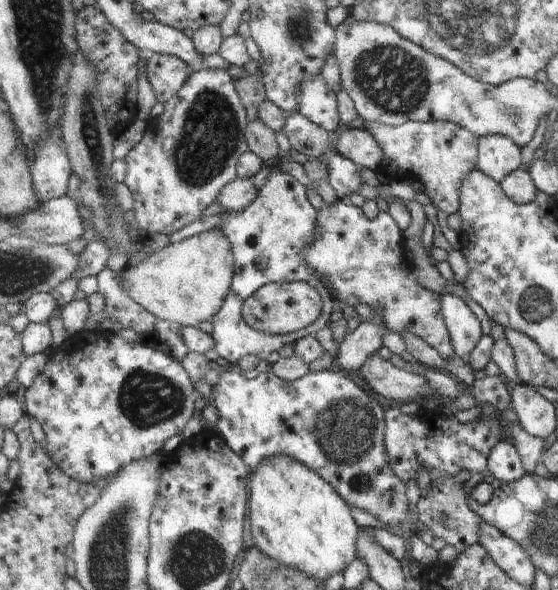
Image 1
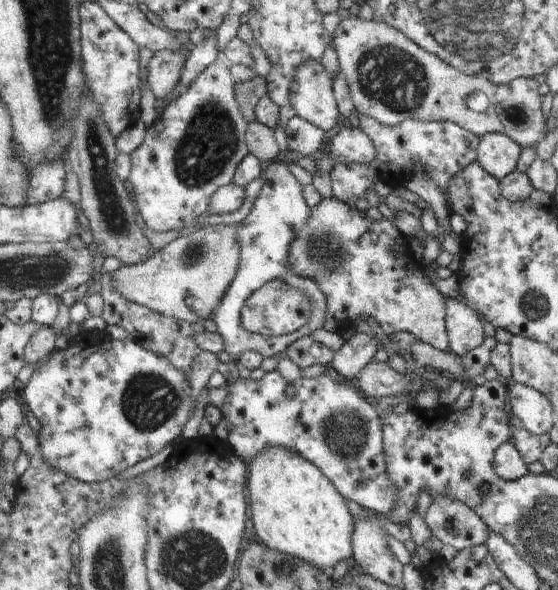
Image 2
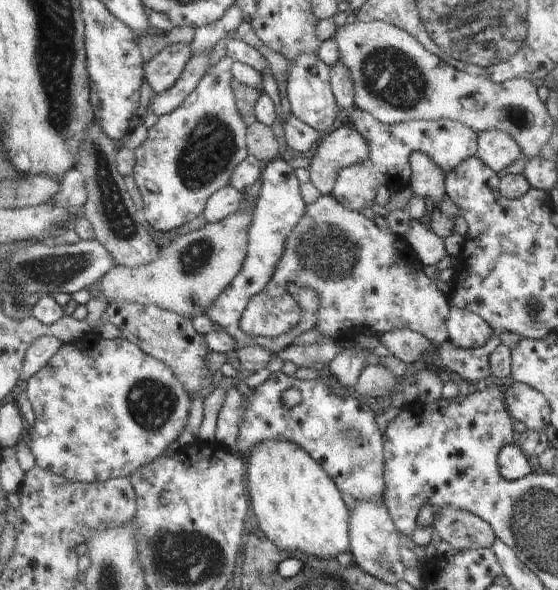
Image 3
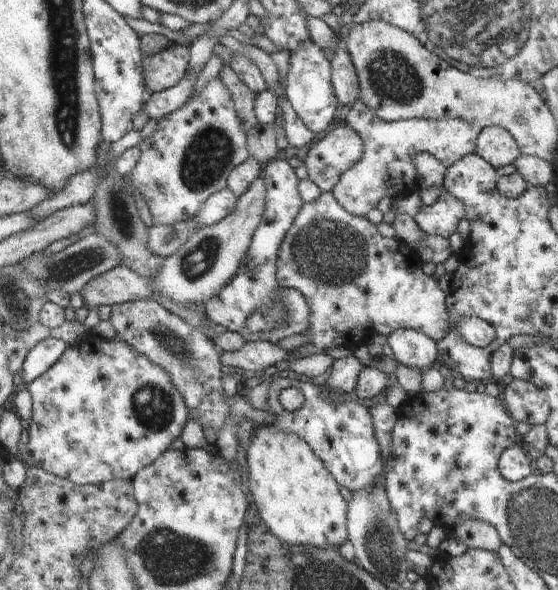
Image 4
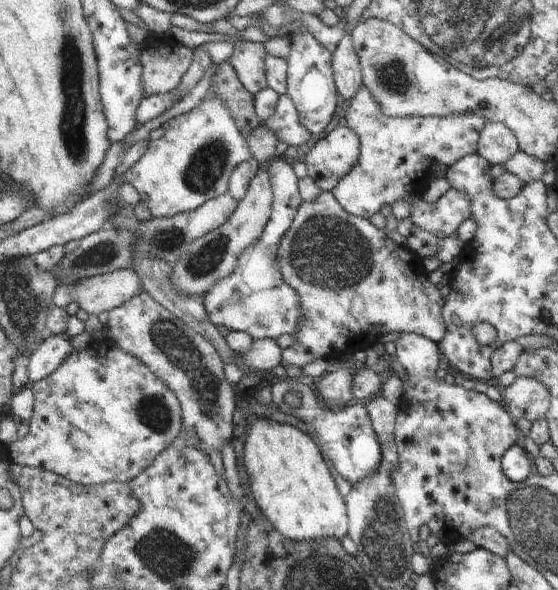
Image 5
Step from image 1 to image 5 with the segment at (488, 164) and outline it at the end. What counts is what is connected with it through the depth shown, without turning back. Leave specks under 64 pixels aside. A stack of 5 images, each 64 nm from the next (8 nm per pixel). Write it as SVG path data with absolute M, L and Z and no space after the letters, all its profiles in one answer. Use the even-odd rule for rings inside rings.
M488 122L479 135L476 152L492 164L503 165L520 152L519 139L503 122Z

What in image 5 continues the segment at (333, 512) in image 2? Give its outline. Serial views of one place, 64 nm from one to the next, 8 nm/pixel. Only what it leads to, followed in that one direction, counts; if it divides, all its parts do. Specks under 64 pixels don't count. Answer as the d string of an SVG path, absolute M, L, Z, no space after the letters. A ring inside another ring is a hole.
M262 416L251 420L251 422L248 423L248 426L247 437L245 438L244 443L244 463L249 478L252 496L260 510L263 511L263 514L269 518L269 522L273 523L273 526L275 526L281 534L284 534L286 538L289 538L289 540L292 540L293 542L327 540L327 538L337 538L337 540L341 540L343 536L347 536L349 532L348 503L346 502L345 497L341 495L341 492L339 492L337 482L335 482L335 478L333 478L333 474L331 474L331 470L329 470L329 466L327 466L327 462L325 462L324 455L321 454L320 447L317 446L315 440L313 440L313 438L311 438L305 431L302 431L295 426L285 423L281 424Z

